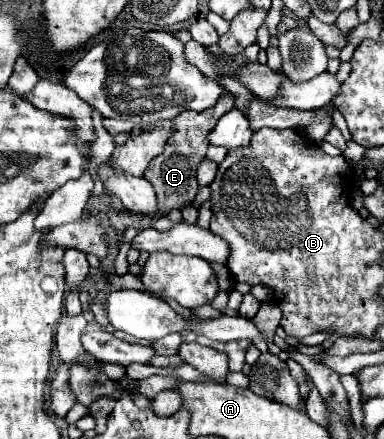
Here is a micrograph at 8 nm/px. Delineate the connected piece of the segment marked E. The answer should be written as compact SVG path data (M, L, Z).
M225 90L221 94L221 100L217 100L217 104L205 112L189 112L189 114L181 114L173 118L175 130L169 136L165 150L155 156L149 162L149 168L145 172L145 178L153 184L157 198L161 200L161 212L169 212L173 208L181 208L185 202L191 202L199 190L195 174L197 174L197 166L203 162L205 152L207 152L207 144L205 144L205 136L215 128L217 120L227 114L235 104L235 94L231 94L229 90Z

